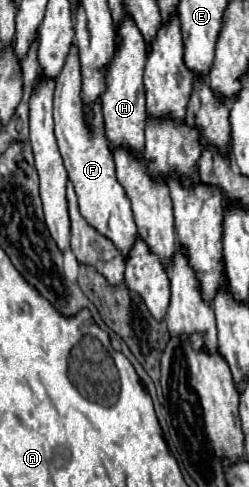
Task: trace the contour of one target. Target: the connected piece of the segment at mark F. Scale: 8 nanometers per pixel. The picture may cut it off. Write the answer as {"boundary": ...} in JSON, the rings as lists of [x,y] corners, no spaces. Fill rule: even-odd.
{"boundary":[[[71,47],[69,59],[57,77],[55,83],[55,109],[53,109],[53,119],[55,119],[55,137],[59,143],[59,151],[63,157],[63,165],[67,169],[69,181],[75,187],[75,193],[79,197],[79,209],[85,221],[99,231],[103,237],[107,237],[117,251],[123,253],[127,259],[129,251],[135,247],[137,241],[137,225],[133,221],[131,205],[129,199],[125,197],[123,187],[117,183],[115,177],[115,163],[113,155],[109,151],[109,143],[105,143],[105,131],[103,131],[103,119],[101,119],[101,105],[97,103],[95,107],[95,119],[93,119],[93,131],[89,131],[83,123],[81,115],[81,67],[77,63],[77,47]]]}

